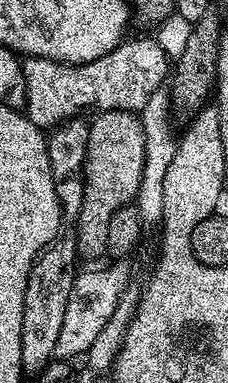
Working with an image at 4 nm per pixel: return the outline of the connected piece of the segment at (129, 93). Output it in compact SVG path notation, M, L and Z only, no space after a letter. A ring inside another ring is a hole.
M153 37L132 38L119 42L112 52L79 66L72 66L69 62L54 62L50 58L27 57L21 63L25 86L24 113L26 117L33 120L39 128L53 128L62 125L63 122L77 119L81 115L78 114L81 110L94 110L93 112L142 111L148 104L149 98L163 85L161 84L162 77L167 77L168 70L166 72L165 68L158 62L150 62L150 49L154 50L156 46Z

